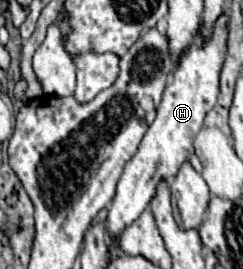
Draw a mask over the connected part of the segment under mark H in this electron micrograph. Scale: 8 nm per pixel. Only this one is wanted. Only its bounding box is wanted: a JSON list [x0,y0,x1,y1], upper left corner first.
[107,17,227,253]

